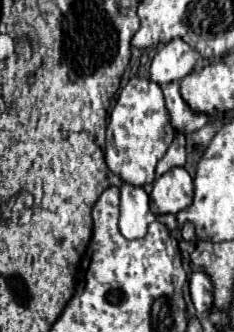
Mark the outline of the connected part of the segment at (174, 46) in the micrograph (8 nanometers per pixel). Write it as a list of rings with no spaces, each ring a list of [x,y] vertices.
[[[172,39],[154,55],[150,65],[150,79],[158,85],[180,81],[194,69],[196,61],[198,53],[188,43],[182,39]]]

